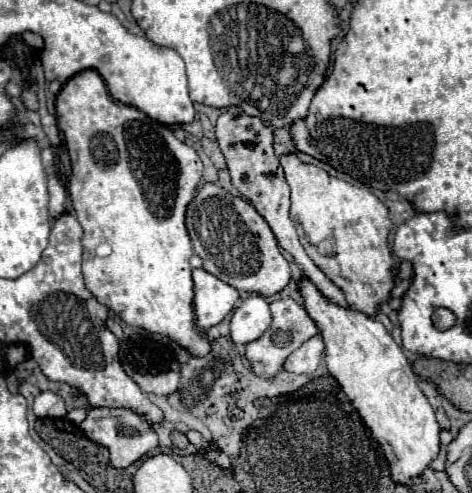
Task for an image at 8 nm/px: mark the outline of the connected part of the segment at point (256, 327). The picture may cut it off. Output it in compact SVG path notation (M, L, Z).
M261 295L247 297L231 317L231 339L235 345L247 345L261 337L271 325L269 301Z

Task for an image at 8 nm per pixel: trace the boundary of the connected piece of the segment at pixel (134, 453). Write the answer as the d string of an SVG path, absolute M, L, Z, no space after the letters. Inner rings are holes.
M95 407L87 413L85 421L79 427L83 429L83 433L91 441L95 441L111 451L111 465L113 467L129 467L131 463L139 461L143 455L147 455L149 451L153 451L159 445L159 437L153 431L153 425L131 409Z

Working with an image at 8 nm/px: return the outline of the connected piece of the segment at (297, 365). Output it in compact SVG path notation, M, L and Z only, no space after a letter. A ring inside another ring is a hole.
M321 335L309 339L307 343L303 343L299 349L295 349L287 359L283 369L291 371L291 373L313 373L319 365L323 353L323 339Z

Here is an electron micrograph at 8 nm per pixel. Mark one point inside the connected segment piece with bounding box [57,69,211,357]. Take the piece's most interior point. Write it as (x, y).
(132, 180)

